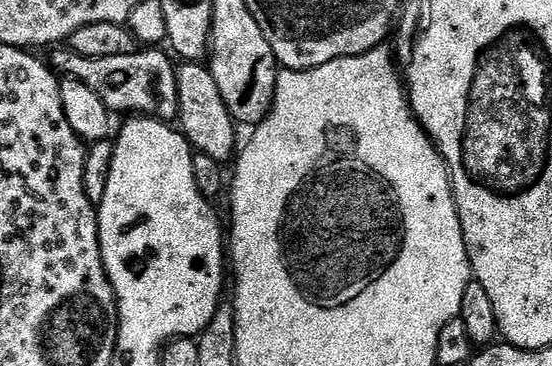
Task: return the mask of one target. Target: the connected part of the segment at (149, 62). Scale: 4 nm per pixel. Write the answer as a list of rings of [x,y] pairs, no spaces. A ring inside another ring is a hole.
[[[68,47],[54,48],[52,53],[51,65],[58,74],[86,84],[114,114],[144,115],[166,123],[180,114],[178,66],[173,65],[174,58],[164,48],[145,47],[131,55],[114,55],[111,59],[87,59],[87,55],[79,55]]]

